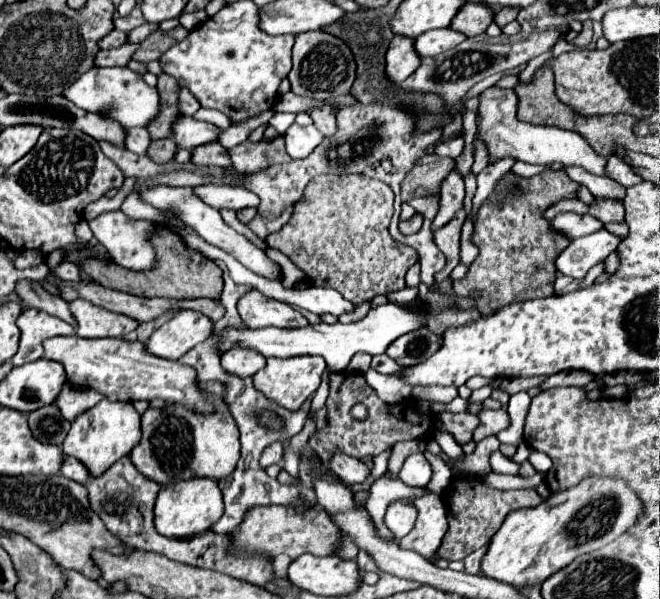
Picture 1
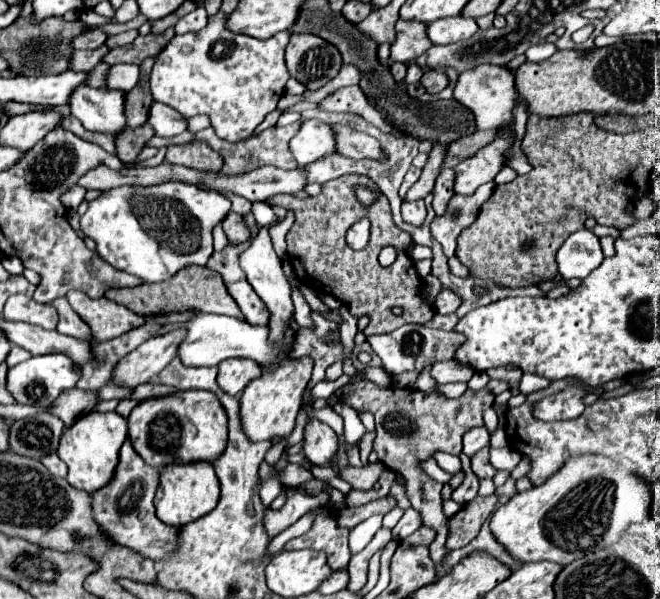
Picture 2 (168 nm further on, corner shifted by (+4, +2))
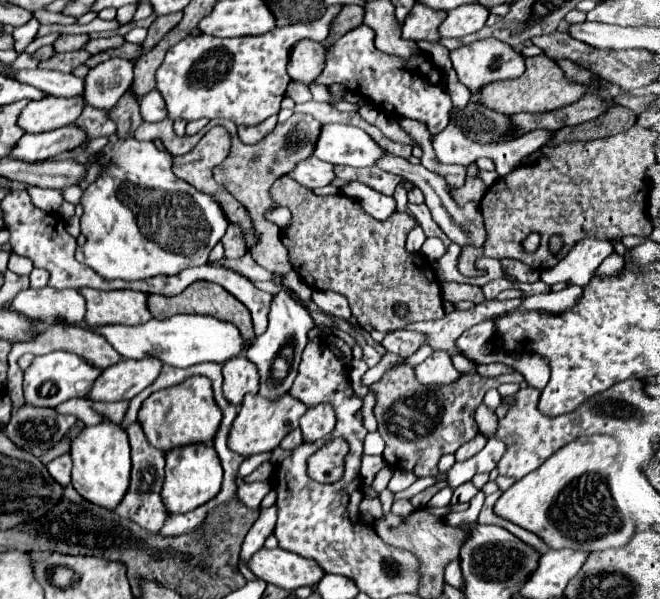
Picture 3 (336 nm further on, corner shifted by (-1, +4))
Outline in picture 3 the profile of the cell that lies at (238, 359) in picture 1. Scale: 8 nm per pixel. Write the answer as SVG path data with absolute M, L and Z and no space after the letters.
M236 356L224 362L222 374L224 374L222 394L226 400L230 400L230 404L240 406L246 394L258 392L258 372L246 356Z

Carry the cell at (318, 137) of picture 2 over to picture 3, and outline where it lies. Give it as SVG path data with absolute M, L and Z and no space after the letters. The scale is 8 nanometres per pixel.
M326 124L320 132L314 156L330 164L354 168L374 166L386 152L362 130L352 124Z

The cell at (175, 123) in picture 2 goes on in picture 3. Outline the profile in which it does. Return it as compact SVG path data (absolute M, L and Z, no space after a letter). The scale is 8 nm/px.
M150 90L140 98L140 114L146 122L156 122L166 118L166 104L158 90Z

